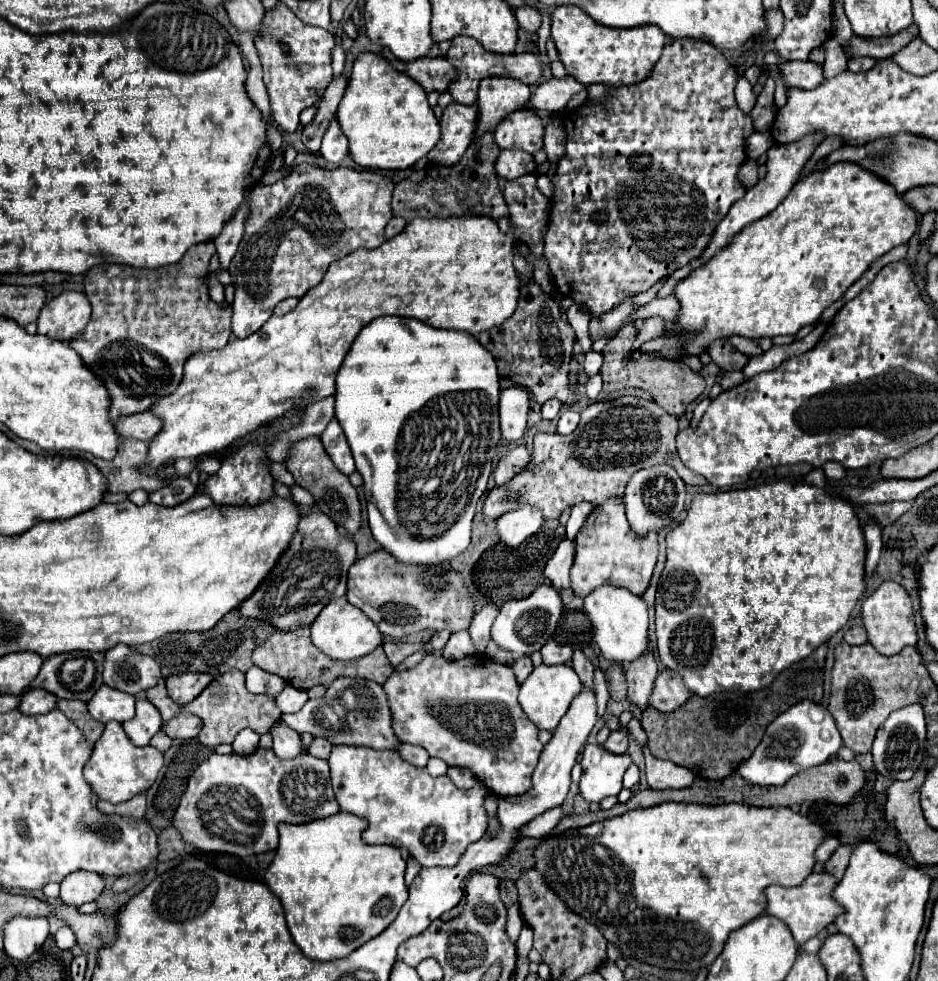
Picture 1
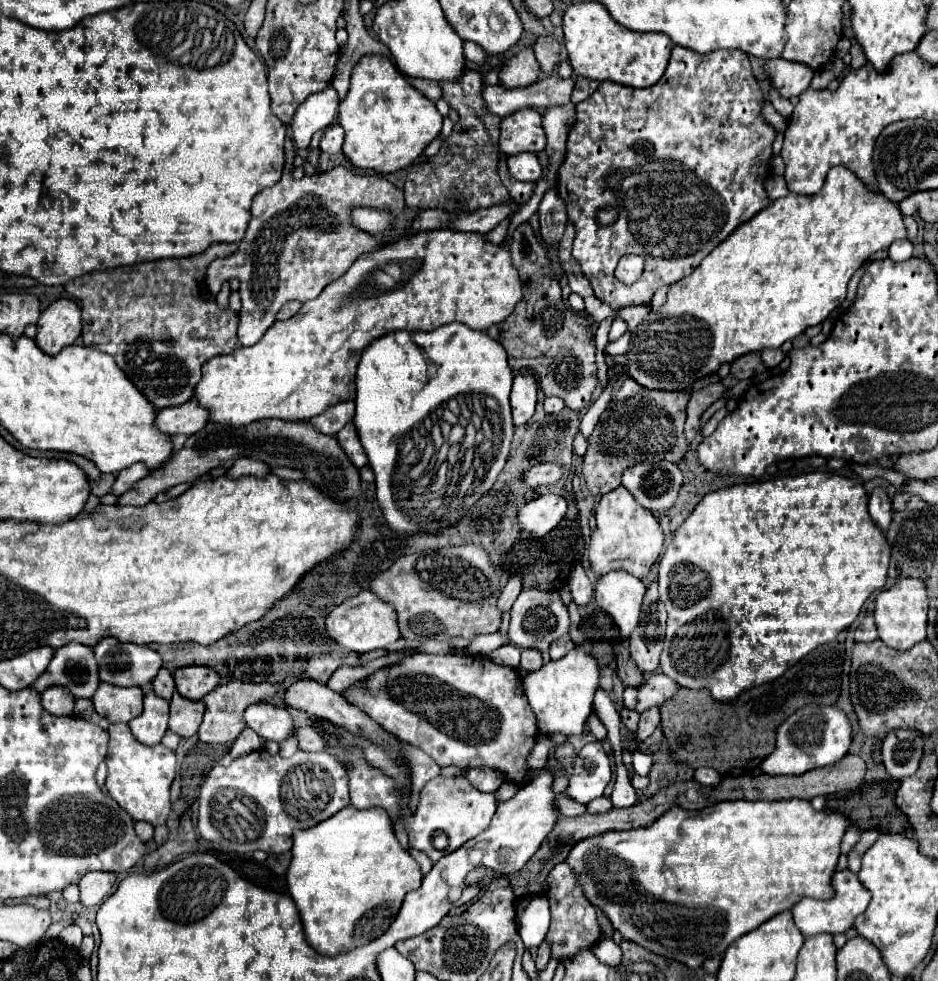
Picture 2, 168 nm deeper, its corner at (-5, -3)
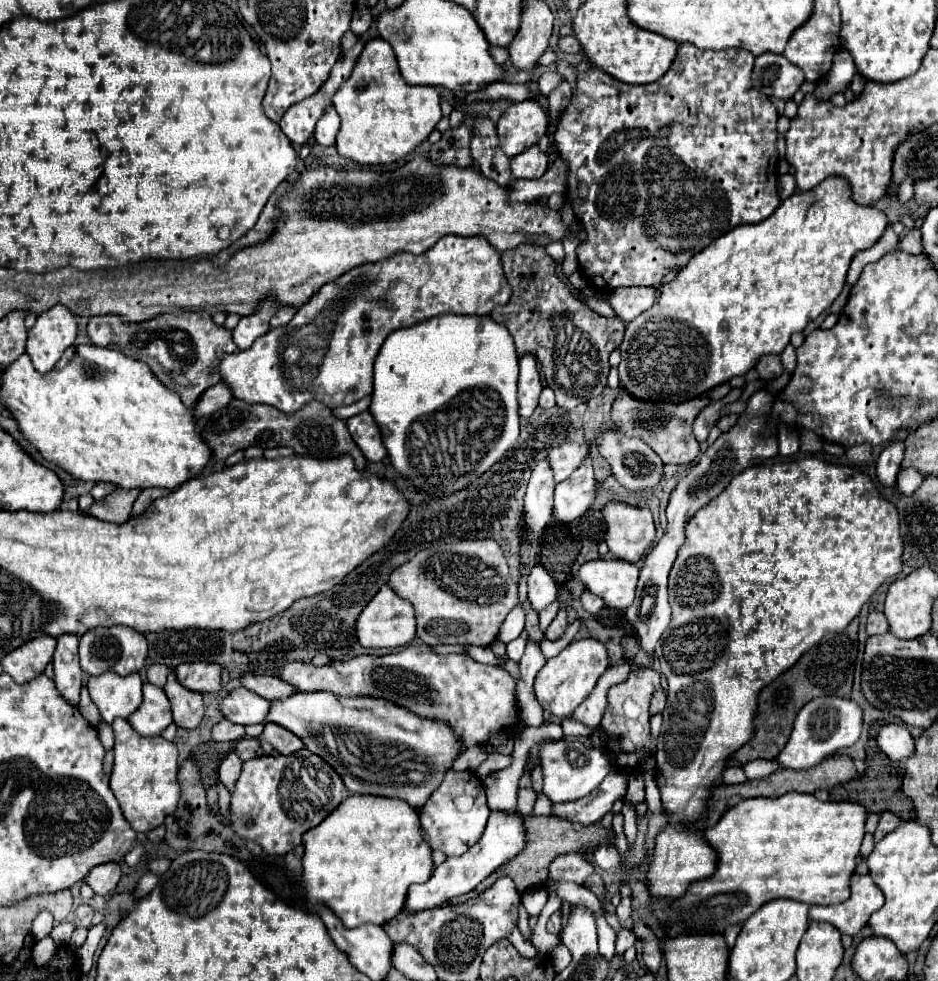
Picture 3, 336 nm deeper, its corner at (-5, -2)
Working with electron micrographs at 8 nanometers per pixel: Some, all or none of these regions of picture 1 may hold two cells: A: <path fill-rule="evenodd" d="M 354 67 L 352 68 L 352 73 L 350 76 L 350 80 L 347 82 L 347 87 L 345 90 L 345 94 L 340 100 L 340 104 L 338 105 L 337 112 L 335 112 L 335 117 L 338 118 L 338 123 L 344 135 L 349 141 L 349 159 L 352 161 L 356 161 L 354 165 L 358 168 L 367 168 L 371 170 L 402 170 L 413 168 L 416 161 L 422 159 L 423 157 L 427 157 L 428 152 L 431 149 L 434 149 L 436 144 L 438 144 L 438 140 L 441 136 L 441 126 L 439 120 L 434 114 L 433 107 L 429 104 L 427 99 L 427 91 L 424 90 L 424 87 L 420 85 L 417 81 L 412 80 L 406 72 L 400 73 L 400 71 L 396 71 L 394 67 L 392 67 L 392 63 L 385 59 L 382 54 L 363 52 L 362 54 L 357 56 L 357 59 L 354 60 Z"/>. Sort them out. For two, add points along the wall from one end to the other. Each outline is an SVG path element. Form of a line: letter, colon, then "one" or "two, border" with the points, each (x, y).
A: one

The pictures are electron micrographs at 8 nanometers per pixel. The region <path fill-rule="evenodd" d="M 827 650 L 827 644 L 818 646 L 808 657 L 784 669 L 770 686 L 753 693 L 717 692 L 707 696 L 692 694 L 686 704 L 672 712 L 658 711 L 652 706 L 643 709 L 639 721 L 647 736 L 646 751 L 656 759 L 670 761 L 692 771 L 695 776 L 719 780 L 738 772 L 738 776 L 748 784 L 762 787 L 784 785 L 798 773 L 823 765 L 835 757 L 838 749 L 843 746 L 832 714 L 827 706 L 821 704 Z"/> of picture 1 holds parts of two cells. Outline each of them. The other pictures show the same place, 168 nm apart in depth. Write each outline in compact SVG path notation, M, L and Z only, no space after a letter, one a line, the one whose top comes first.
M827 644L818 646L808 657L784 669L770 686L753 693L717 692L707 694L707 696L692 694L686 704L672 712L658 711L652 706L643 709L639 721L647 736L646 751L656 759L670 761L675 763L676 766L692 771L695 776L705 777L708 780L725 779L728 775L736 772L739 763L752 756L754 749L760 744L768 724L775 717L790 709L797 701L804 699L821 704L824 695L824 661L827 650Z
M804 699L768 724L760 744L751 757L739 763L736 772L748 784L777 787L786 784L798 773L823 765L836 756L841 746L842 737L827 706Z

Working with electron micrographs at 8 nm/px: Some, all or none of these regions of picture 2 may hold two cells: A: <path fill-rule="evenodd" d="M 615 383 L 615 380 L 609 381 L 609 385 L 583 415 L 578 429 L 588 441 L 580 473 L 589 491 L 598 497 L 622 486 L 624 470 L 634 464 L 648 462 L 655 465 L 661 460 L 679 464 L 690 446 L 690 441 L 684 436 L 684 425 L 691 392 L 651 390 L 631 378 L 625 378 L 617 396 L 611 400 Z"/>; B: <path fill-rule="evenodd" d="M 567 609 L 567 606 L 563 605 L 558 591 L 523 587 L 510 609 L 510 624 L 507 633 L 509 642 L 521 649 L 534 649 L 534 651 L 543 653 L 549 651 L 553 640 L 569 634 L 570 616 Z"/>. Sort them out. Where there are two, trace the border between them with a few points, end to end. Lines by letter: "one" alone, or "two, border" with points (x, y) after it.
A: two, border (610, 399), (601, 412), (588, 441)
B: one

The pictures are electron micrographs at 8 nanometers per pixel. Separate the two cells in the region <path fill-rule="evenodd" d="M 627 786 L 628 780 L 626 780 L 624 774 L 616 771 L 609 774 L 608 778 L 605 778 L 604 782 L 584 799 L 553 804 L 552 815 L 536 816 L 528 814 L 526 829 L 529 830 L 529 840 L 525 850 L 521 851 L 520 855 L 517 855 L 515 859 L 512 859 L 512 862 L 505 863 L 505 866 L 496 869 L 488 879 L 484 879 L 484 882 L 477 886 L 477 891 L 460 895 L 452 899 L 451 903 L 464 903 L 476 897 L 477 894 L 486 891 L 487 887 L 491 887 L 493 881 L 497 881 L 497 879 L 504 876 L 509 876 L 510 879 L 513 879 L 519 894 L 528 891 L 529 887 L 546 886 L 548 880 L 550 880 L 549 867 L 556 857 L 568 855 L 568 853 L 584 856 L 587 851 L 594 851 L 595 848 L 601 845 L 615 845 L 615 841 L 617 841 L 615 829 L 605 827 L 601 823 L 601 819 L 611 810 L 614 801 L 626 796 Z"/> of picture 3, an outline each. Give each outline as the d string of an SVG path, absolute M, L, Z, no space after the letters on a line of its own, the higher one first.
M619 771L613 772L584 799L553 804L552 814L581 825L591 825L603 819L613 807L614 801L626 796L627 786L628 780L624 774Z
M528 814L527 816L526 829L529 830L529 840L525 850L521 851L520 855L517 855L515 859L512 859L512 862L505 863L505 866L496 869L488 879L484 879L484 882L477 886L477 891L471 891L469 894L460 895L452 899L452 904L464 903L476 897L477 894L486 891L487 887L491 887L493 881L497 881L497 879L504 876L509 876L510 879L513 879L519 894L528 891L529 887L546 886L548 880L550 880L549 867L556 857L568 855L568 853L584 856L587 851L594 851L595 848L601 845L615 845L615 841L617 841L615 829L608 829L601 821L585 826L581 825L581 823L557 817L554 814L549 816Z

